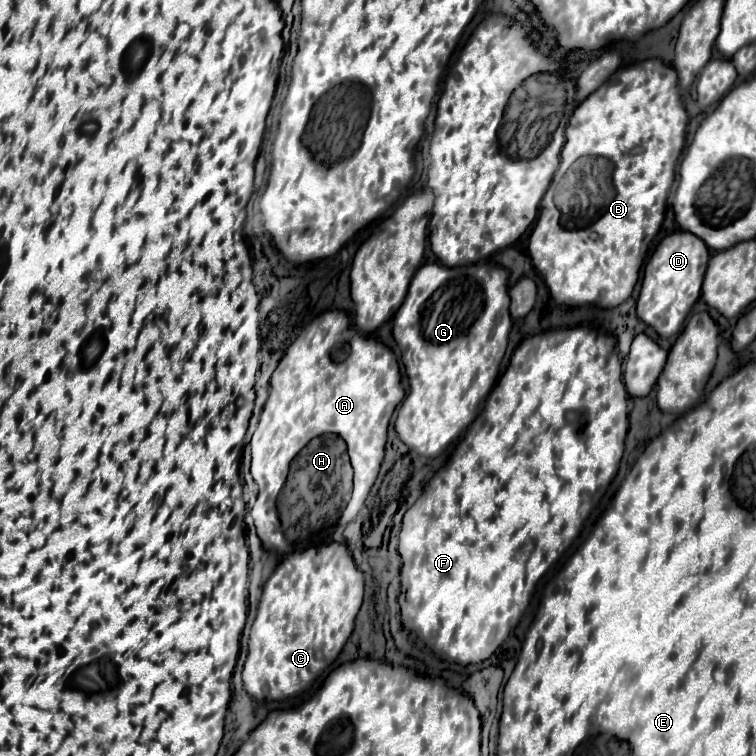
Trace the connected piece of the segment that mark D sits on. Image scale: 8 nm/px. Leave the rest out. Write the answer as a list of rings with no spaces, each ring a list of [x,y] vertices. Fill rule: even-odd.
[[[674,232],[662,238],[644,268],[644,280],[636,304],[638,318],[652,326],[664,338],[678,334],[686,320],[686,314],[700,296],[700,286],[708,260],[710,250],[700,238],[692,236],[690,232]]]

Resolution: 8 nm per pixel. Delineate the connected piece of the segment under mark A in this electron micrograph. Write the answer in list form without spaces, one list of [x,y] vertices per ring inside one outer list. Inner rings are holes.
[[[340,310],[322,312],[288,346],[272,374],[270,396],[250,440],[252,478],[258,484],[258,500],[252,508],[252,518],[266,550],[278,550],[282,554],[294,550],[282,532],[276,496],[286,482],[288,466],[294,456],[320,434],[334,432],[346,442],[354,470],[354,488],[340,522],[346,524],[356,518],[378,476],[384,458],[388,422],[394,408],[402,402],[400,388],[400,368],[394,352],[374,338],[360,336],[350,318]],[[340,344],[348,344],[348,356],[342,362],[336,362],[332,350]]]

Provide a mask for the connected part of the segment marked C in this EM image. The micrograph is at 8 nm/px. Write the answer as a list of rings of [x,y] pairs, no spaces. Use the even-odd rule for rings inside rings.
[[[328,542],[318,548],[288,556],[266,580],[256,620],[250,630],[250,654],[242,670],[246,692],[256,700],[284,700],[306,690],[320,672],[330,666],[346,644],[354,628],[354,618],[364,596],[362,572],[356,568],[348,548],[340,542]]]

